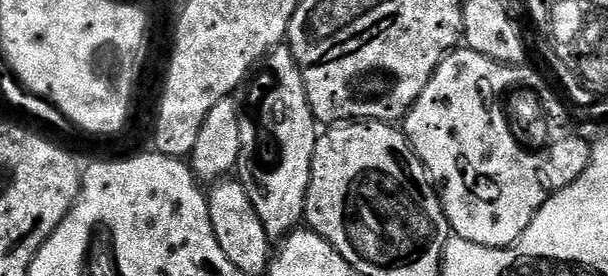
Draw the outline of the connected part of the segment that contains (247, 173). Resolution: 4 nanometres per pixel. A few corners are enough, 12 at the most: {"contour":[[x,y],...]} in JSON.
{"contour":[[288,43],[255,68],[257,124],[281,161],[257,164],[239,118],[235,176],[277,242],[304,221],[319,121]]}

